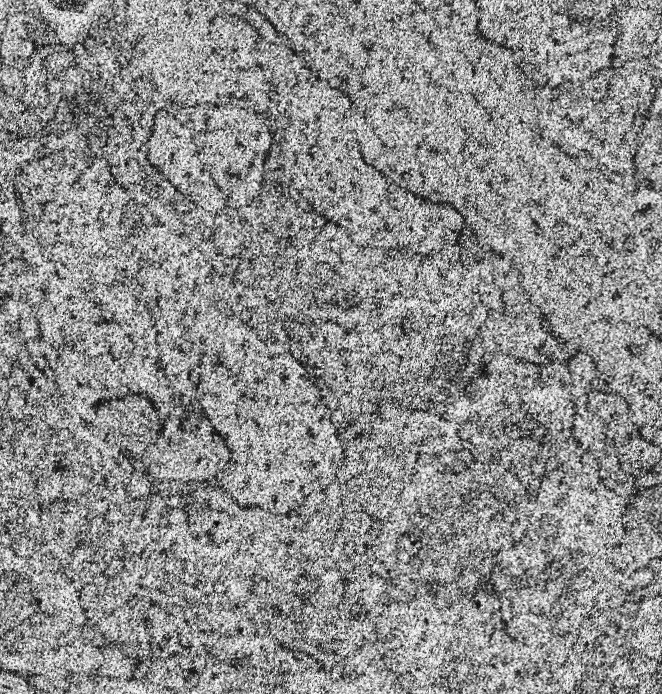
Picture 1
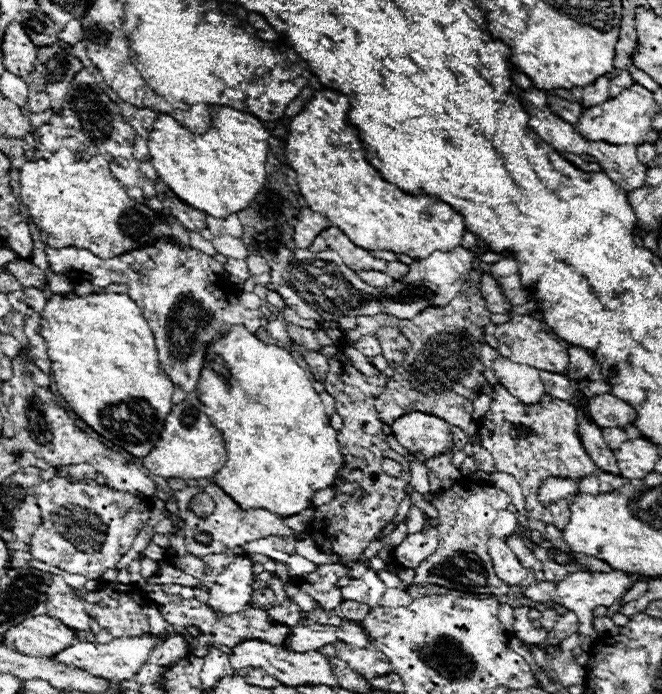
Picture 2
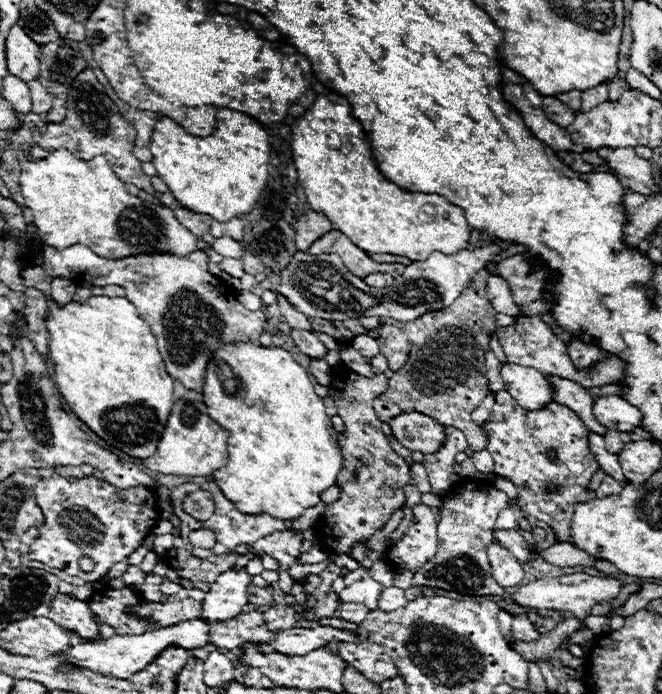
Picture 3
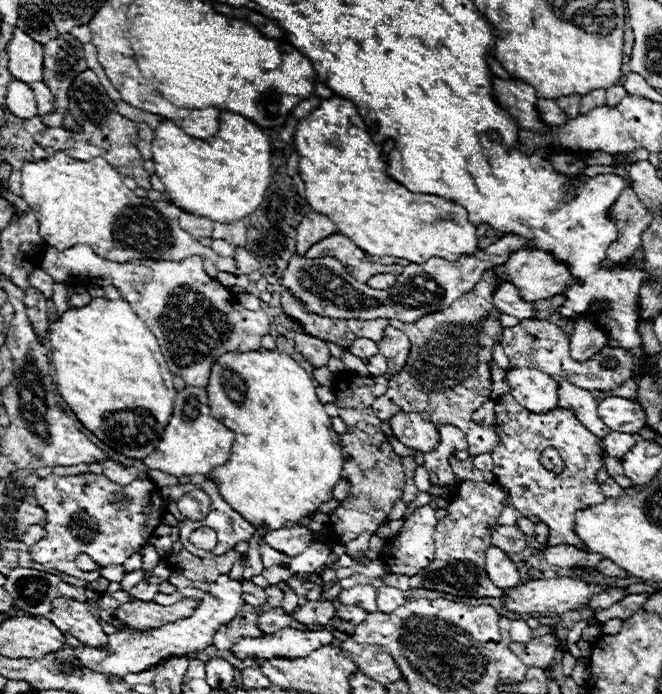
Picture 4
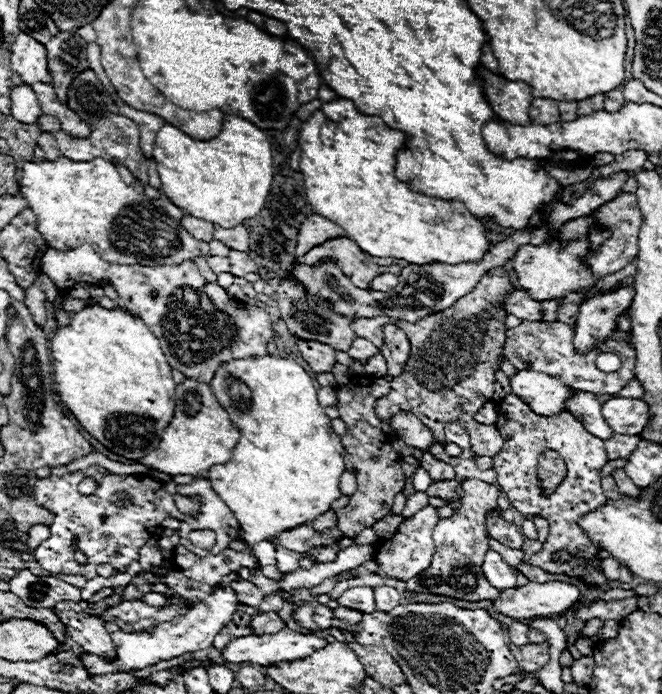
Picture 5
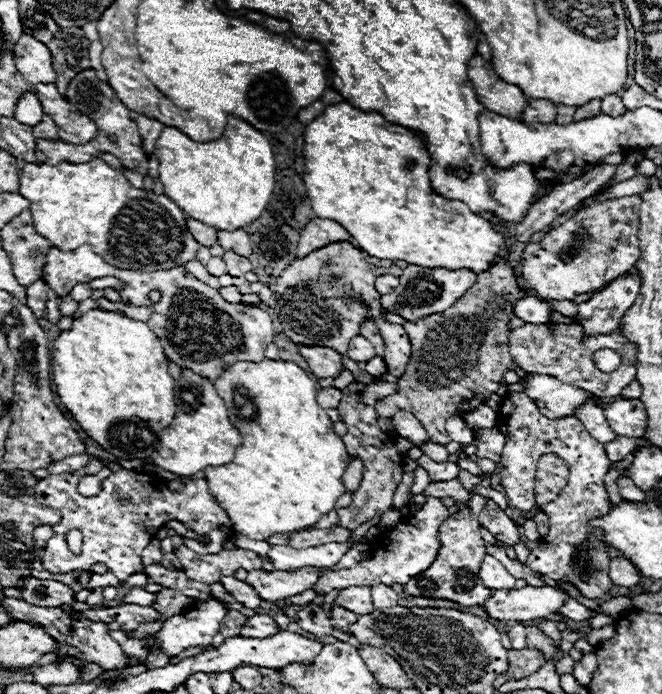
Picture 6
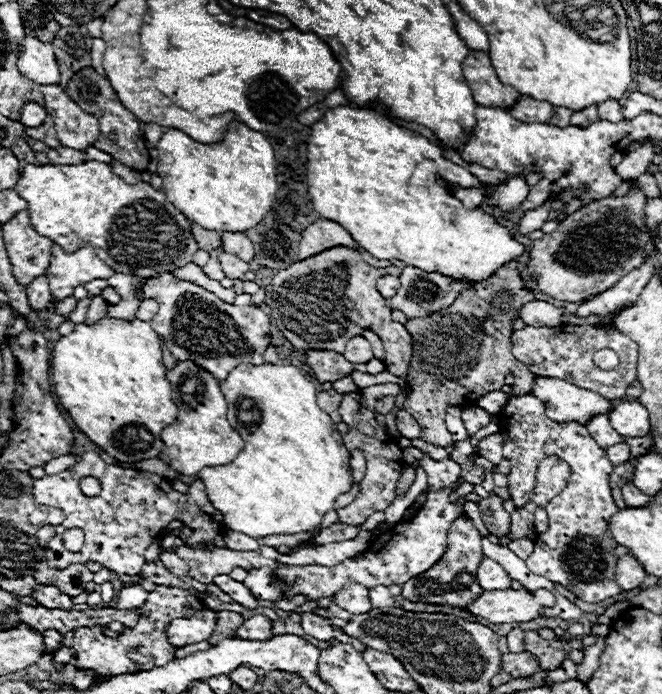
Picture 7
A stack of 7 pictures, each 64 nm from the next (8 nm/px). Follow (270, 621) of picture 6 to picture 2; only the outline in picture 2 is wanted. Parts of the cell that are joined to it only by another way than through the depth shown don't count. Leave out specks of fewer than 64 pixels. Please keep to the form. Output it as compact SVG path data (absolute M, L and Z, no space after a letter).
M286 598L282 604L272 606L268 612L270 612L272 620L280 620L282 624L288 624L290 628L294 628L294 626L300 622L300 618L302 618L300 608L298 608L298 606L294 604L294 600L290 600L290 598Z

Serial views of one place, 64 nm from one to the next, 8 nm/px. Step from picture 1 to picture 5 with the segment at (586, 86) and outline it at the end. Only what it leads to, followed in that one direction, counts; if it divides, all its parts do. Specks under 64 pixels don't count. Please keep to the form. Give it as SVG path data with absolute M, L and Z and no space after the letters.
M594 94L594 96L578 102L578 116L592 114L592 112L602 110L602 108L604 108L604 94Z

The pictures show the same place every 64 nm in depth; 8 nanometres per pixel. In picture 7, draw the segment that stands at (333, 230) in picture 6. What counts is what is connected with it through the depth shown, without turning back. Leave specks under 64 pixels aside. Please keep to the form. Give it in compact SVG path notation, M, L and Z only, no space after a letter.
M320 218L302 232L302 240L300 240L300 246L298 246L298 260L314 256L314 254L328 250L332 246L358 248L354 238L340 224Z

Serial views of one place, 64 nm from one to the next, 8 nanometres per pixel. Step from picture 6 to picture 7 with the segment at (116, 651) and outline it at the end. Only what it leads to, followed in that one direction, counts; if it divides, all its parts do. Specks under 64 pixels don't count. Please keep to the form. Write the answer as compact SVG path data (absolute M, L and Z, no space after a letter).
M156 586L154 592L150 592L146 604L140 608L148 614L140 616L140 622L134 628L124 630L118 638L108 638L102 632L102 626L84 626L74 630L74 644L76 650L76 666L78 668L92 668L96 674L102 676L118 676L118 674L134 674L140 670L150 670L156 666L164 666L174 660L174 648L166 640L166 626L180 616L192 616L192 612L198 612L198 608L204 606L194 594L182 588L168 588L168 586Z

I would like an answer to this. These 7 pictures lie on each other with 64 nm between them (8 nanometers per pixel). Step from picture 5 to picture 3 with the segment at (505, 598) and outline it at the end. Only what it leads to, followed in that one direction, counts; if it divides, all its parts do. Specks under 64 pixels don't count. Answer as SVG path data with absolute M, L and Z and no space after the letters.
M570 574L570 576L560 576L560 578L542 578L534 580L526 586L522 586L514 594L514 602L520 606L530 606L530 608L546 608L546 610L568 610L572 612L578 620L584 620L590 616L590 608L600 602L610 602L614 600L622 590L622 582L618 578L606 576L588 576L588 574Z

